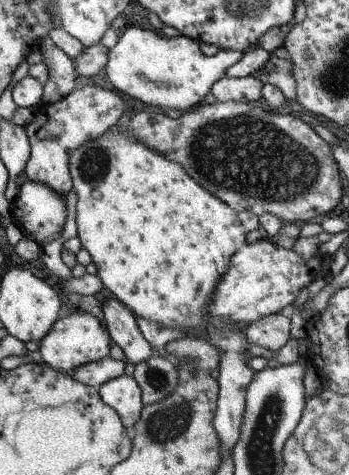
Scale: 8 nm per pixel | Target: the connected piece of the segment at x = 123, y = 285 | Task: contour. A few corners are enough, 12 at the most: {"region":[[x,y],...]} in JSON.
{"region":[[126,124],[69,159],[82,247],[195,331],[239,213]]}

